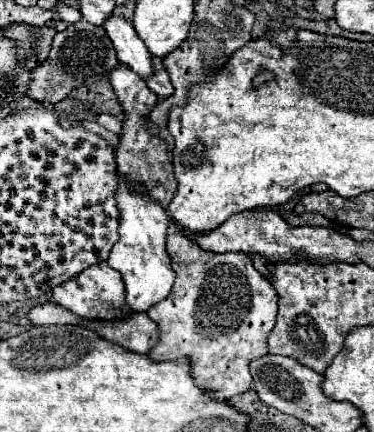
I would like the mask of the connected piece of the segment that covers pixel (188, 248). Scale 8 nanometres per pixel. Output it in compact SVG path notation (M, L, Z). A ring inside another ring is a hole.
M173 232L167 236L167 252L171 256L173 270L177 274L171 294L157 306L147 310L147 316L157 322L161 336L153 350L149 350L149 358L153 360L175 360L175 358L191 358L193 376L201 388L209 388L215 392L215 398L229 400L237 394L243 394L251 388L251 372L249 364L257 358L269 354L267 338L275 326L277 316L277 292L273 284L255 270L251 258L243 252L225 252L225 254L209 254L209 250L201 250L191 238L181 232Z

